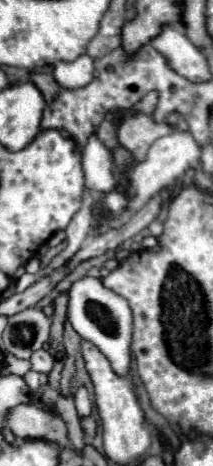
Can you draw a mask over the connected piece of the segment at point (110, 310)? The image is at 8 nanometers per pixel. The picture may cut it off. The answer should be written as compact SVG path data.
M83 277L75 281L69 289L69 321L73 329L87 341L91 341L99 351L111 361L111 367L117 375L127 377L129 371L129 343L131 343L131 309L127 301L107 287L103 287L101 279Z

